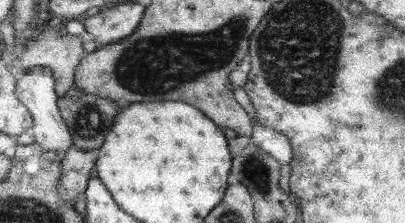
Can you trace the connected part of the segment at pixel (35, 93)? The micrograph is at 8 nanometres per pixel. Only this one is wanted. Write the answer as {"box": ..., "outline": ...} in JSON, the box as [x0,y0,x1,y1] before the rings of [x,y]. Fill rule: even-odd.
{"box":[16,66,75,156],"outline":[[[33,66],[23,76],[20,75],[16,95],[31,111],[34,120],[31,132],[34,134],[36,143],[42,145],[46,151],[55,151],[62,156],[75,146],[72,134],[59,108],[60,97],[56,95],[56,79],[50,67]]]}

